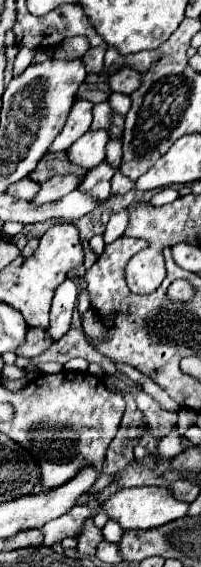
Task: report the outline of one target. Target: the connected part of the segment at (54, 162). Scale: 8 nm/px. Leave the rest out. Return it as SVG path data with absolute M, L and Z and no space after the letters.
M46 153L46 157L38 163L34 173L30 173L30 179L38 183L46 183L54 175L64 175L64 173L84 173L84 169L72 165L66 157L66 153Z

